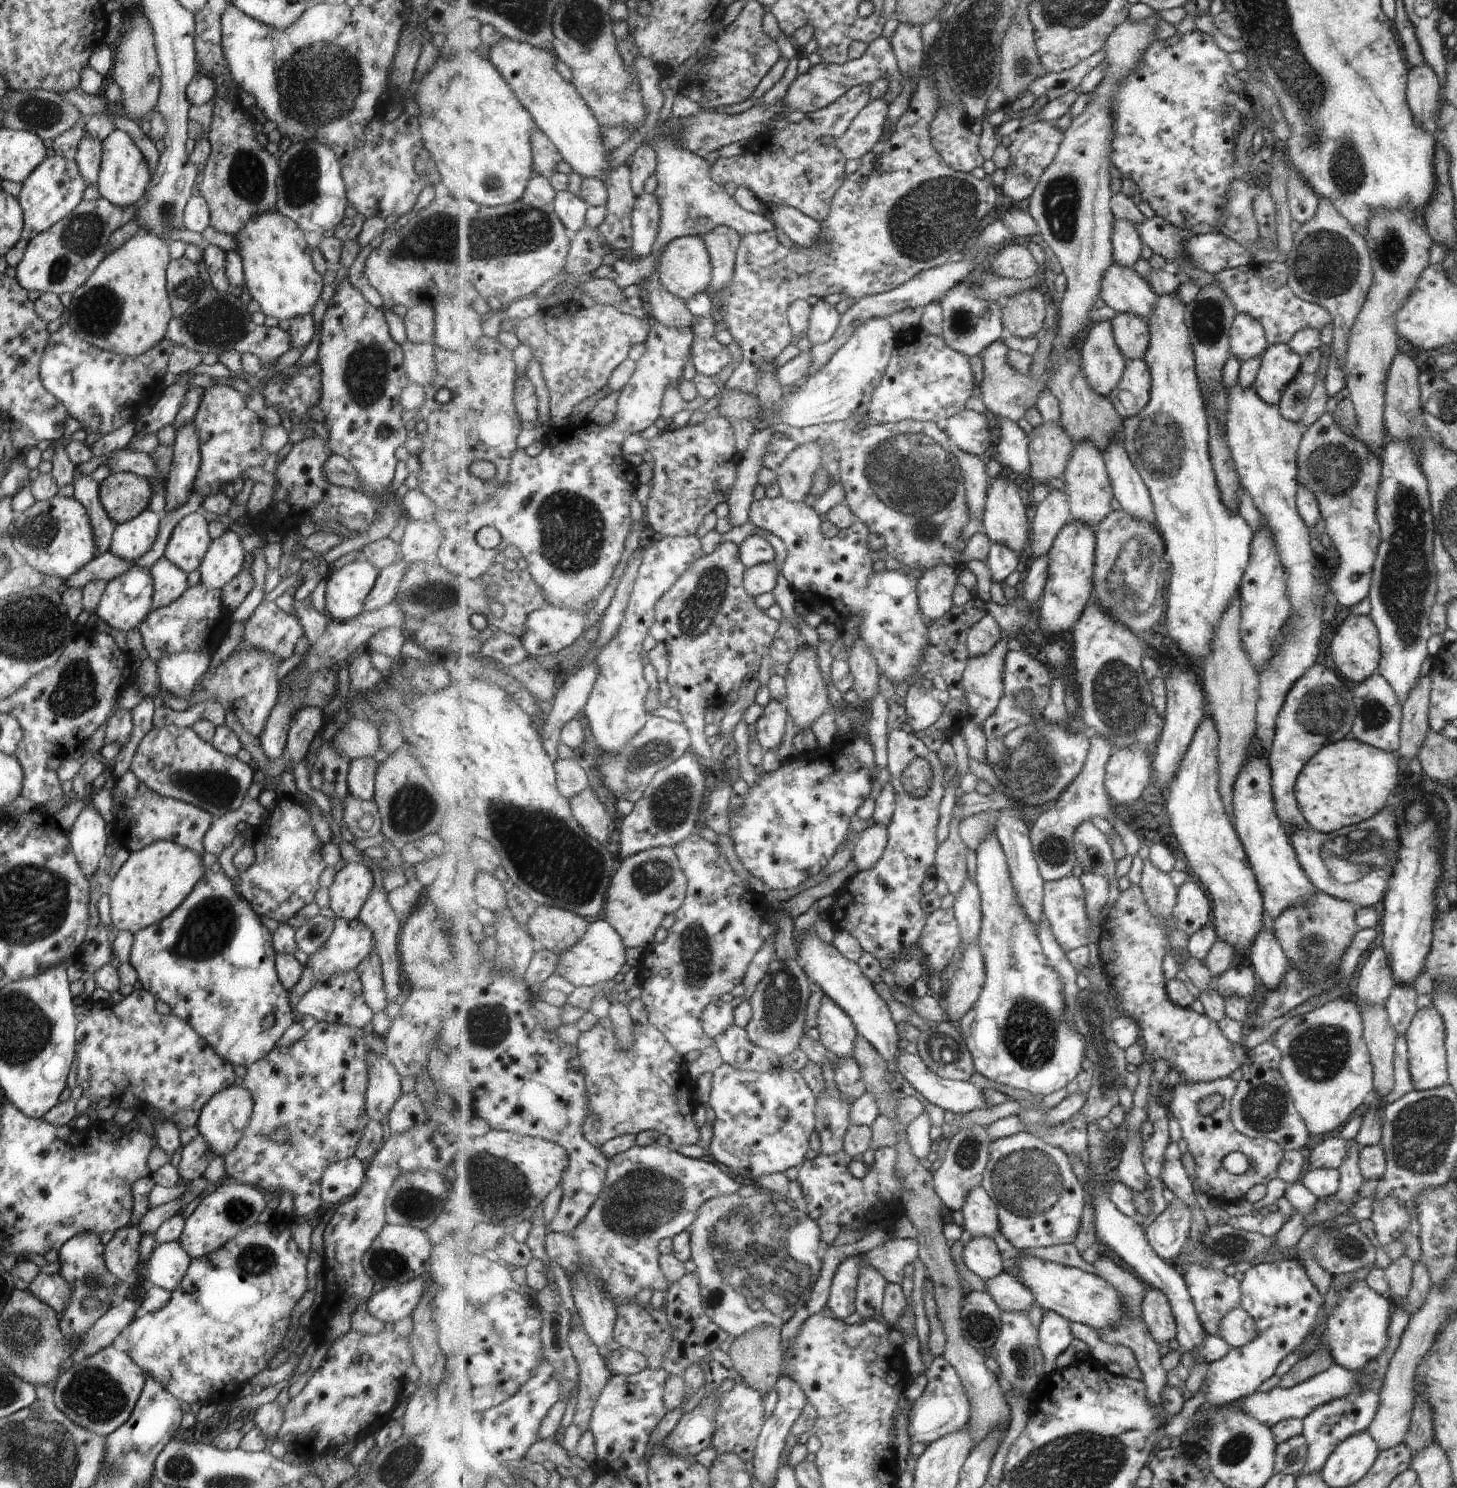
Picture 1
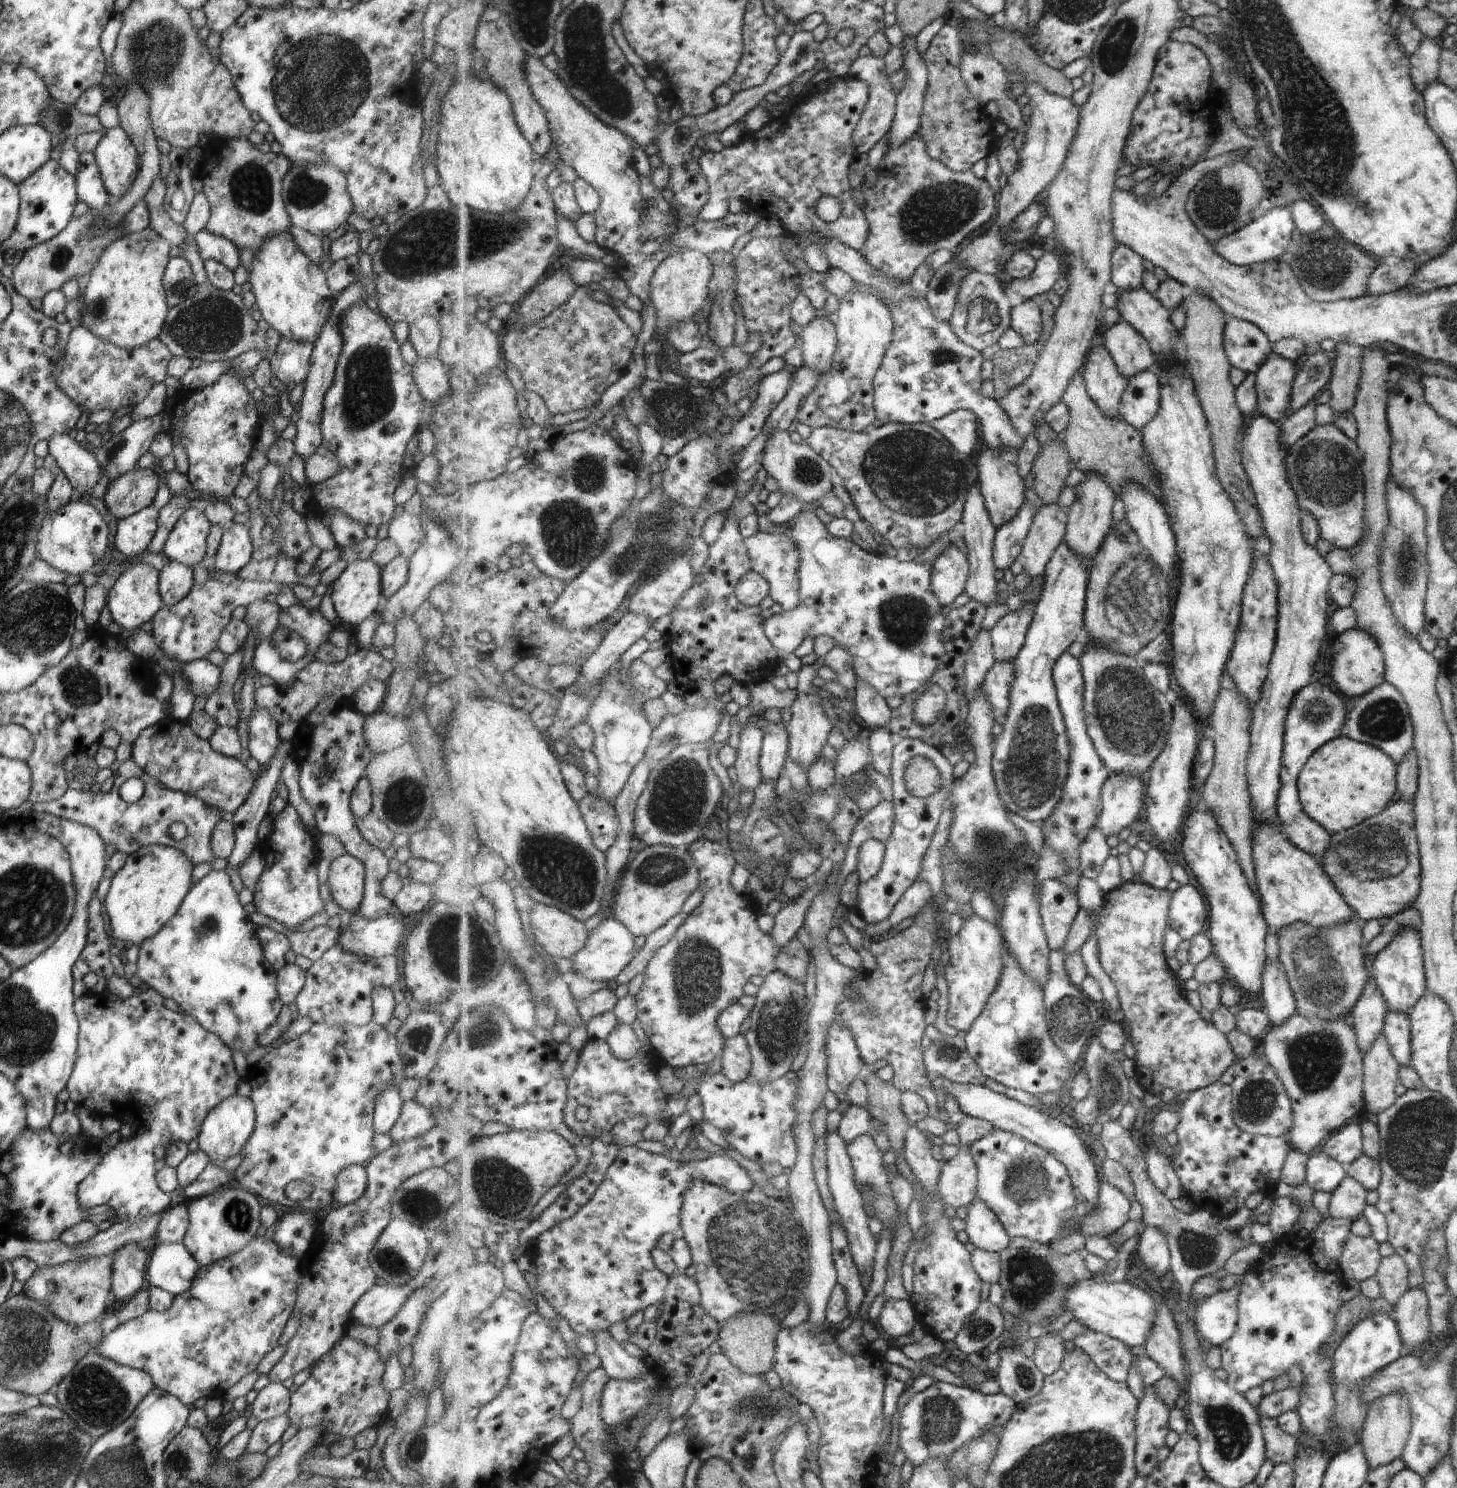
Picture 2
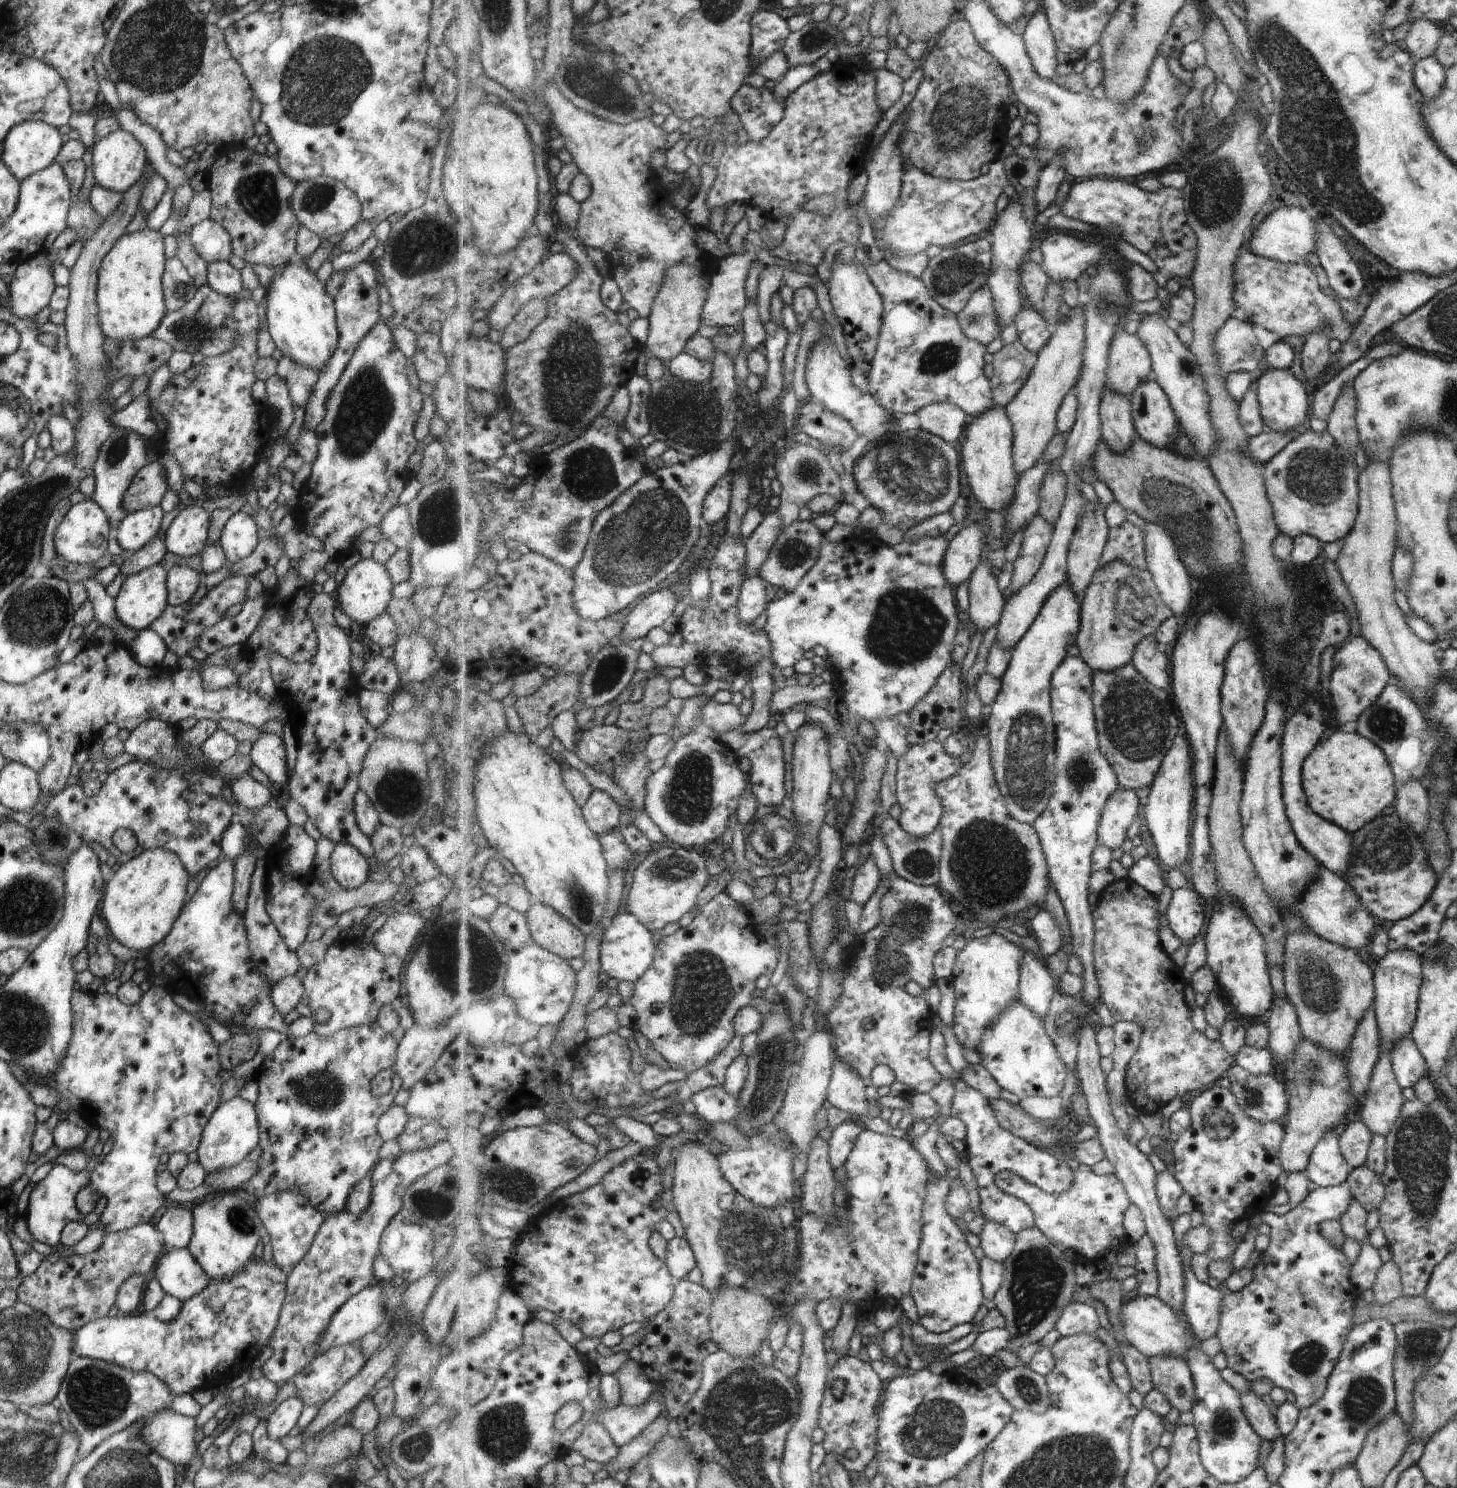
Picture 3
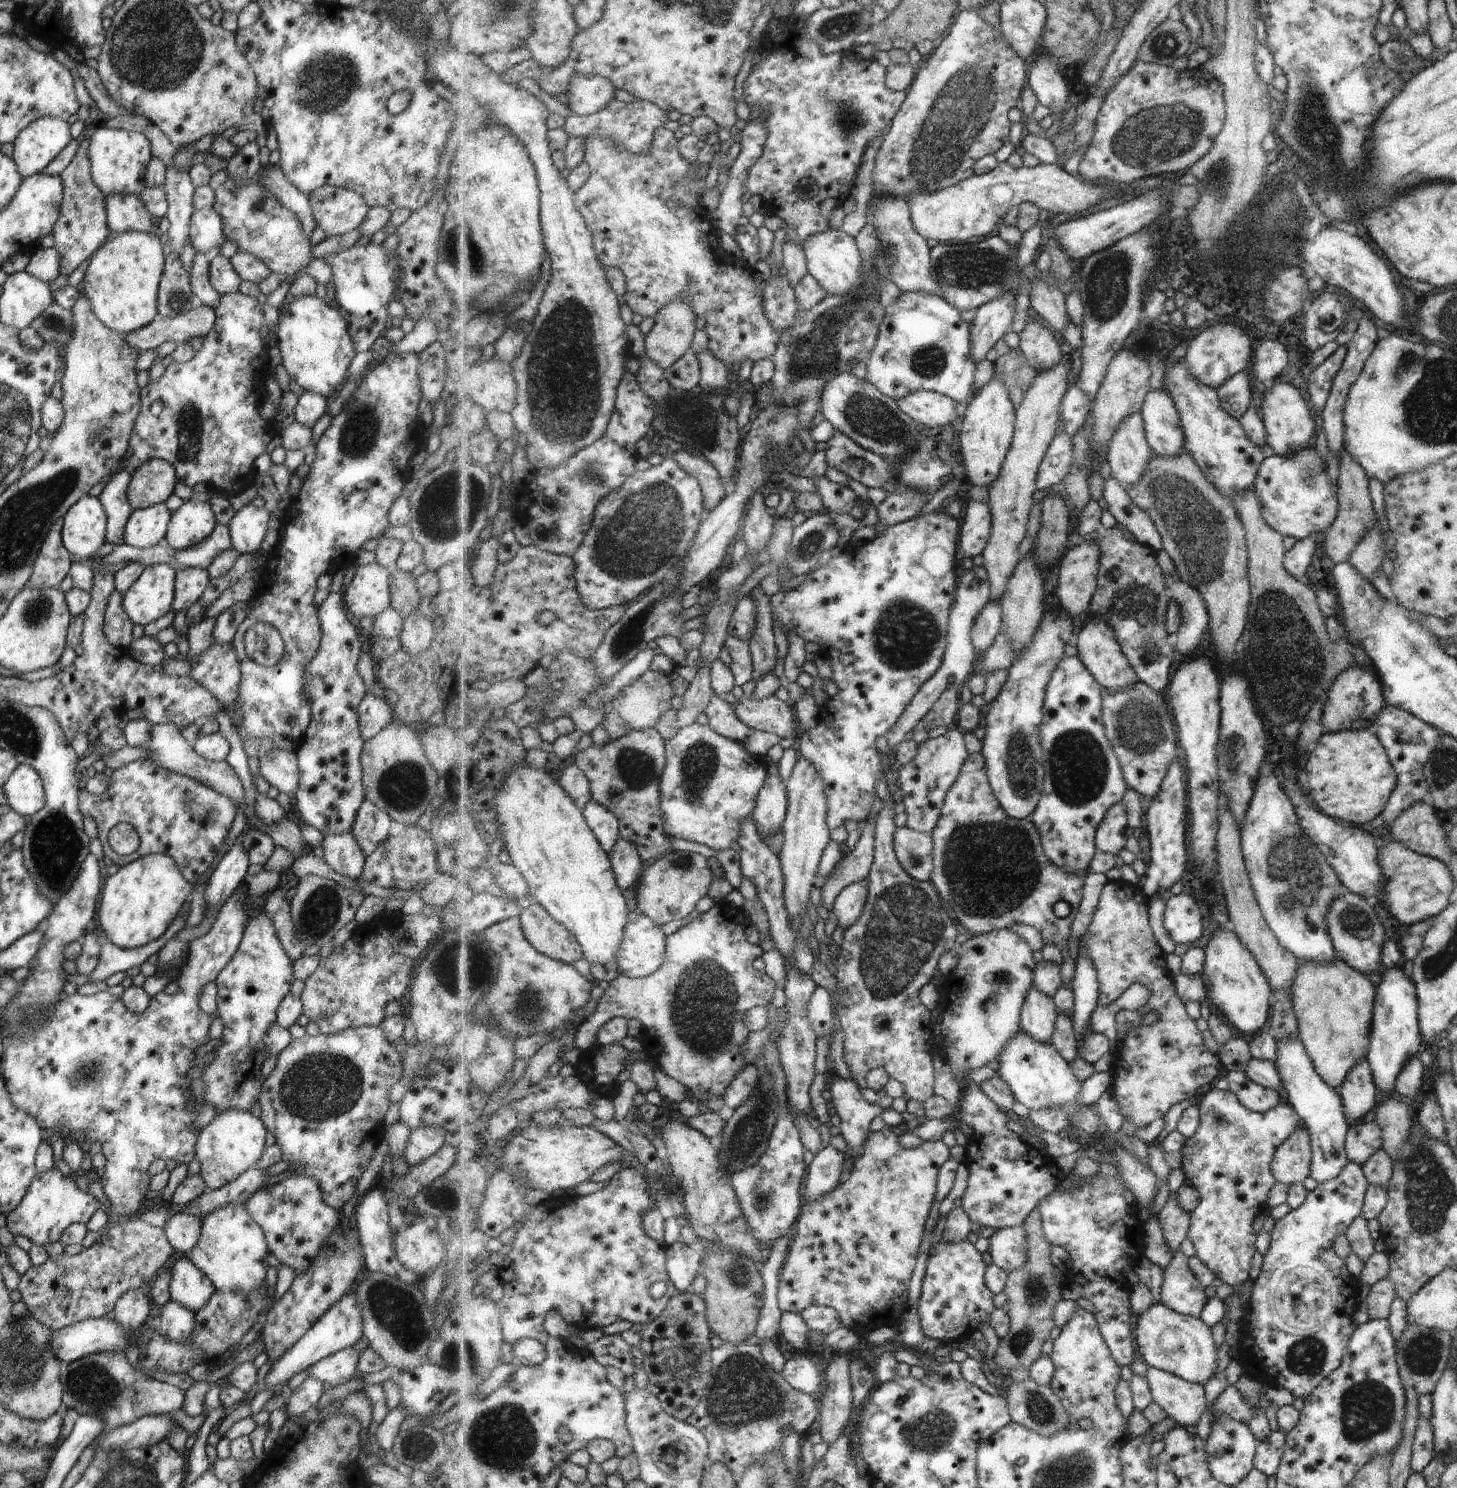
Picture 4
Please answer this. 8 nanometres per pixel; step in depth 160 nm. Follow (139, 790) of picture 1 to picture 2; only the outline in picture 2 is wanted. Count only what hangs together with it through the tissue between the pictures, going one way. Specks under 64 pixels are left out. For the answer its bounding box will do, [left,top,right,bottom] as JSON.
[31,759,222,867]

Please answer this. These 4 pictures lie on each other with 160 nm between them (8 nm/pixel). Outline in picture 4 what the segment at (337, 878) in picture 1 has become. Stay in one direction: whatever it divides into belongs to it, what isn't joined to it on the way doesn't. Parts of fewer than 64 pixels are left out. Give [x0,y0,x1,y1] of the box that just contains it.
[322,832,365,879]

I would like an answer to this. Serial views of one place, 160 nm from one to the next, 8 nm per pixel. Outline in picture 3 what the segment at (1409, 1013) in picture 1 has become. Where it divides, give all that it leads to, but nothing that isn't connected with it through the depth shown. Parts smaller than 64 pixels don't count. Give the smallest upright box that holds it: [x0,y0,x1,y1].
[1387,1036,1425,1089]

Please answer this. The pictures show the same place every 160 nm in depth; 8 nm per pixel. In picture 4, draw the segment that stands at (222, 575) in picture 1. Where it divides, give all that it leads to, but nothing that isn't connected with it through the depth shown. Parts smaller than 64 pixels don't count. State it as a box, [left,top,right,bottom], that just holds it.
[227,503,269,554]

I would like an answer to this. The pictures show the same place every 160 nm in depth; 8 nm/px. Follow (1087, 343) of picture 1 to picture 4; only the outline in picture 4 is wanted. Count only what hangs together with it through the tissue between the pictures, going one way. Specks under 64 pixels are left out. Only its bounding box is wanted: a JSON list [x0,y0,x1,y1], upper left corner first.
[1108,413,1155,485]

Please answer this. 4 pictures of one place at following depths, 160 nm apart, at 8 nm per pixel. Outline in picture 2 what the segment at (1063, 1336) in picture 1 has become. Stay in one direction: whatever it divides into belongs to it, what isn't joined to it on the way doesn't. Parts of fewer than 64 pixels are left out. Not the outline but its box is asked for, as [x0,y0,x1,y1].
[1032,1333,1065,1376]

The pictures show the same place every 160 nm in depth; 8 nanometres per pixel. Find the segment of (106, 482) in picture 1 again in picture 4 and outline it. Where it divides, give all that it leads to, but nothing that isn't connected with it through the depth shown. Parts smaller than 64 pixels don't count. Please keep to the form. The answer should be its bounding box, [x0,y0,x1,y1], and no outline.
[126,459,177,510]

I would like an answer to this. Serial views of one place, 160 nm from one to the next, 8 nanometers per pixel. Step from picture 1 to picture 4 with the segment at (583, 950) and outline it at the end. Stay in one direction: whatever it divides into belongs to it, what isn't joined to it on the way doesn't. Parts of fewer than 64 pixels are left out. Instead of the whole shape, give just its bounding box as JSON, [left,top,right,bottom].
[619,910,668,978]

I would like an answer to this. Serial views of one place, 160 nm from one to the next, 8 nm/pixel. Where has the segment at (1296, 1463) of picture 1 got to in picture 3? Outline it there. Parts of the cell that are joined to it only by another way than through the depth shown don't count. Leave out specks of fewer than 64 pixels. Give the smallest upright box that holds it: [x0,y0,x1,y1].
[1241,1390,1283,1444]

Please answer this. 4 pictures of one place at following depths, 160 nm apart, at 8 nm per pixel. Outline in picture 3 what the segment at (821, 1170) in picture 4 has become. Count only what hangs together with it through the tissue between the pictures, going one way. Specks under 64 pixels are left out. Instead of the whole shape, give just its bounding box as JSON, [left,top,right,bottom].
[828,1120,865,1168]

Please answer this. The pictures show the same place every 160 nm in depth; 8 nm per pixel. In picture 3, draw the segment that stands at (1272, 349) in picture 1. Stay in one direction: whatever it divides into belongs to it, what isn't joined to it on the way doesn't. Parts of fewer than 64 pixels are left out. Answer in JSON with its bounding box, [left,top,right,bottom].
[1254,367,1307,433]

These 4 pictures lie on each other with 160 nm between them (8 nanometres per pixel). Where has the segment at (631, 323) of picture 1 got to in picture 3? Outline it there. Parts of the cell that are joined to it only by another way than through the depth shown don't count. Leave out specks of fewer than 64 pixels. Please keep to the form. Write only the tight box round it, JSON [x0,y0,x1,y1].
[505,227,645,437]

